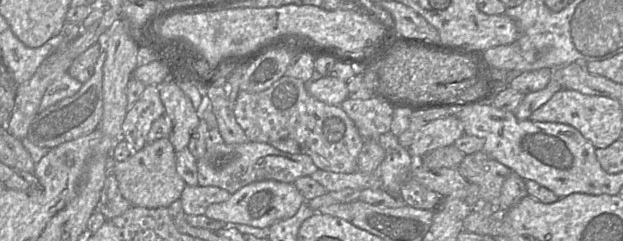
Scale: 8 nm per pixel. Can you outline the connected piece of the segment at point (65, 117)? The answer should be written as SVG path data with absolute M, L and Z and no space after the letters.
M103 46L103 52L100 54L100 56L98 57L98 59L96 61L96 64L94 67L94 72L93 72L93 75L90 77L90 79L88 81L86 81L85 83L83 83L80 90L76 94L74 94L73 96L64 98L64 99L60 100L59 102L51 105L50 107L46 108L45 110L38 112L35 115L34 119L32 120L32 122L29 126L26 138L29 139L33 144L37 145L38 147L51 149L56 146L59 146L62 143L72 141L72 140L77 139L79 137L88 135L92 131L94 131L96 128L98 128L100 121L102 119L102 115L103 115L103 89L102 89L102 86L103 86L103 66L104 66L105 60L106 60L106 53L104 51L104 46Z

